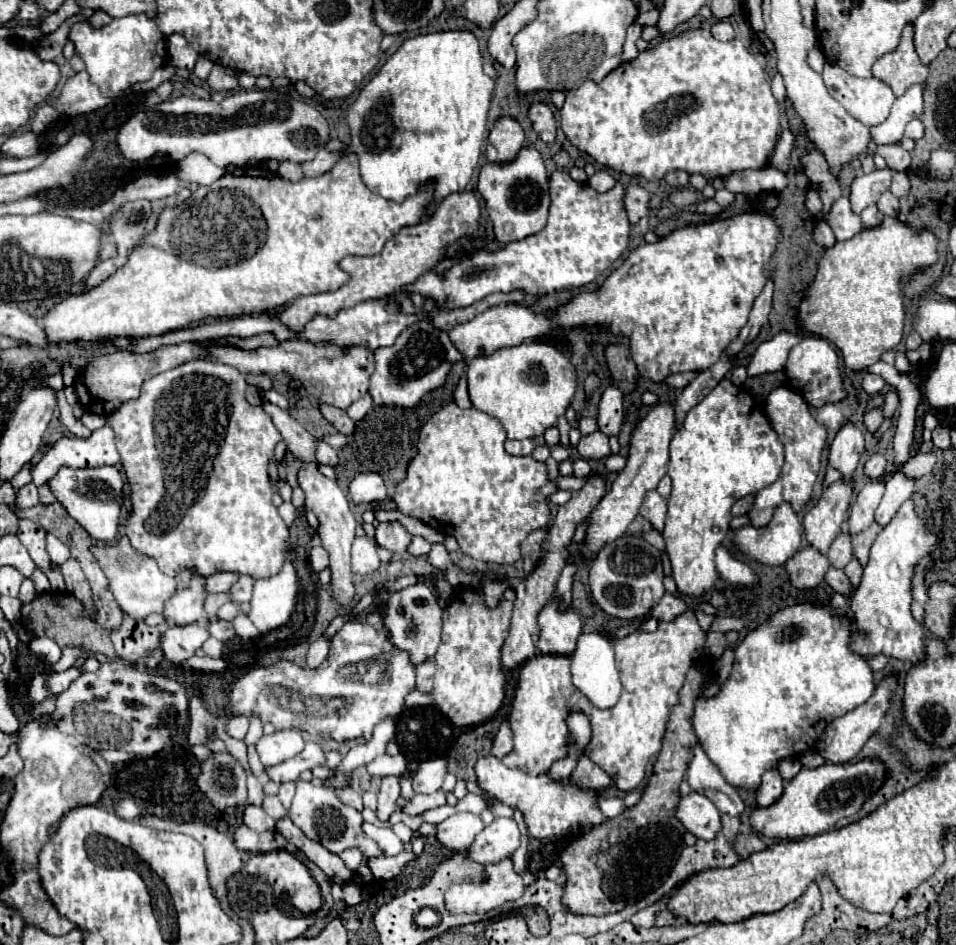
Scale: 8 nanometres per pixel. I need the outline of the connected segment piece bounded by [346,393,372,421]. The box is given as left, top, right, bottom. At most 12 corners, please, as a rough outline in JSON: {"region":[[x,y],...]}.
{"region":[[366,393],[346,409],[354,421],[362,421],[372,409],[372,397]]}

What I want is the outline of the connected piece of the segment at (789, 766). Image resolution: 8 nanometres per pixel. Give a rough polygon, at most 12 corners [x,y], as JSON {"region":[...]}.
{"region":[[784,759],[778,765],[782,779],[792,779],[802,769],[800,759]]}

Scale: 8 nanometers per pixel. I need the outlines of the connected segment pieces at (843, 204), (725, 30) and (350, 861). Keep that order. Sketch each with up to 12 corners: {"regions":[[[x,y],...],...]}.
{"regions":[[[848,197],[834,201],[826,221],[838,241],[864,229]],[[728,21],[712,25],[712,35],[718,41],[730,41],[736,37],[734,27]],[[358,847],[342,851],[340,857],[350,869],[358,869],[364,853]]]}

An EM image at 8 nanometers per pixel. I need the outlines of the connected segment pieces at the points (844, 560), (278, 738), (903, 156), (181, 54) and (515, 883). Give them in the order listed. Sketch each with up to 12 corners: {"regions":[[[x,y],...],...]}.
{"regions":[[[850,533],[834,539],[828,561],[844,569],[852,559]],[[300,731],[262,735],[256,747],[264,767],[304,749]],[[878,145],[890,169],[906,171],[910,153],[900,145]],[[182,35],[166,39],[172,65],[192,71],[200,57]],[[510,857],[484,869],[484,883],[446,891],[452,913],[486,913],[522,897]]]}

